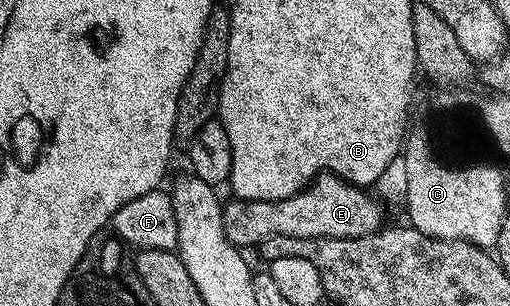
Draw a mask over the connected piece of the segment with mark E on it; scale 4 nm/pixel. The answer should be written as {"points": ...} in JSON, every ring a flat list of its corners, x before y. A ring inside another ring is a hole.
{"points":[[329,173,317,176,313,182,292,197,272,201,231,198,229,202,222,209,224,233,232,246,239,249,257,248,258,244,268,237,301,239,364,237,374,234,383,226,383,204,369,190,356,187,353,183]]}

